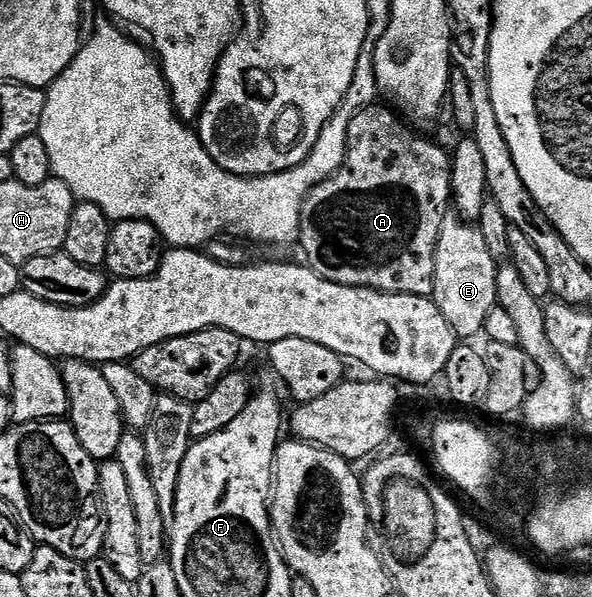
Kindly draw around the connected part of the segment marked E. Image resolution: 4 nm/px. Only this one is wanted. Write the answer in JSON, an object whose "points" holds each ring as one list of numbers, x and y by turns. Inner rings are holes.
{"points":[[456,216,445,217,437,237,431,297,458,339,473,340,476,334,484,331,487,312,497,305,495,280,498,265,491,252,487,252,483,232,479,232,476,225,463,222]]}

